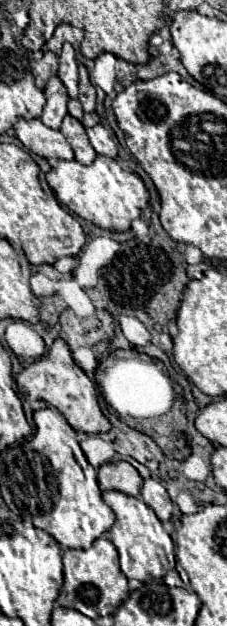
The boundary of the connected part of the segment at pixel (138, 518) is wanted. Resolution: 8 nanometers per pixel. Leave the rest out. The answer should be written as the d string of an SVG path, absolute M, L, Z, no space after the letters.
M116 490L102 492L102 500L106 500L106 504L116 514L116 522L110 528L110 540L120 554L120 568L124 576L140 582L152 582L164 578L164 574L174 568L174 558L172 558L174 544L170 534L162 528L162 522L156 518L154 510L146 506L140 498L132 498Z

